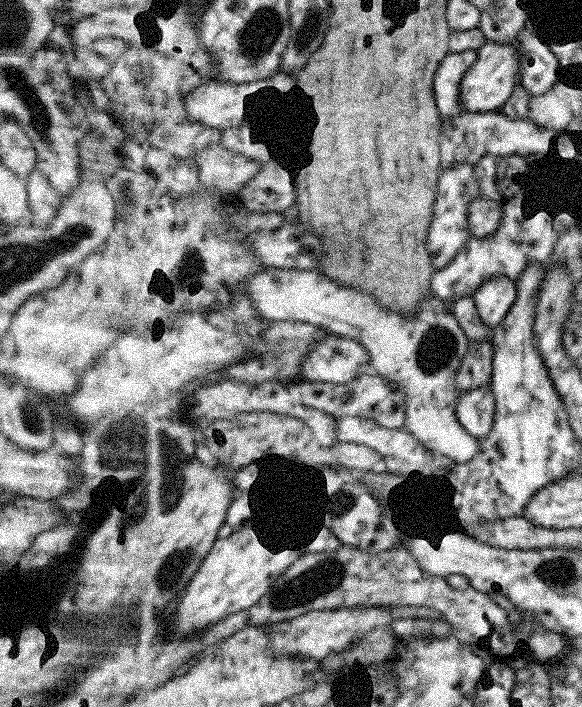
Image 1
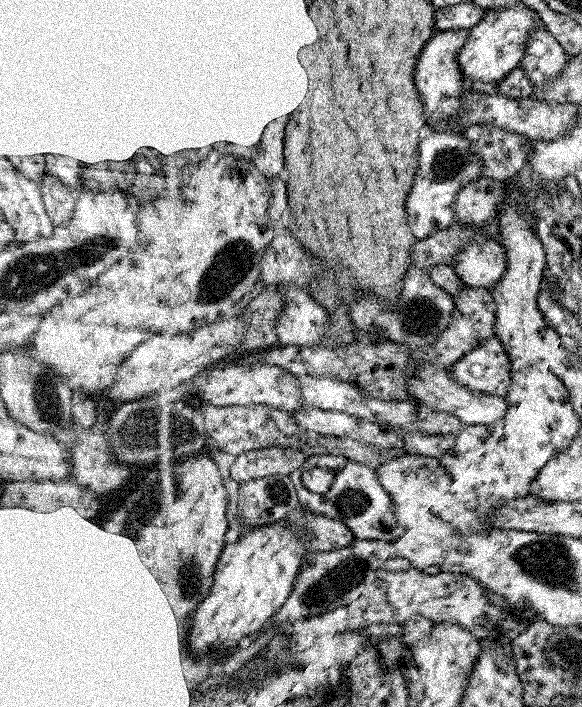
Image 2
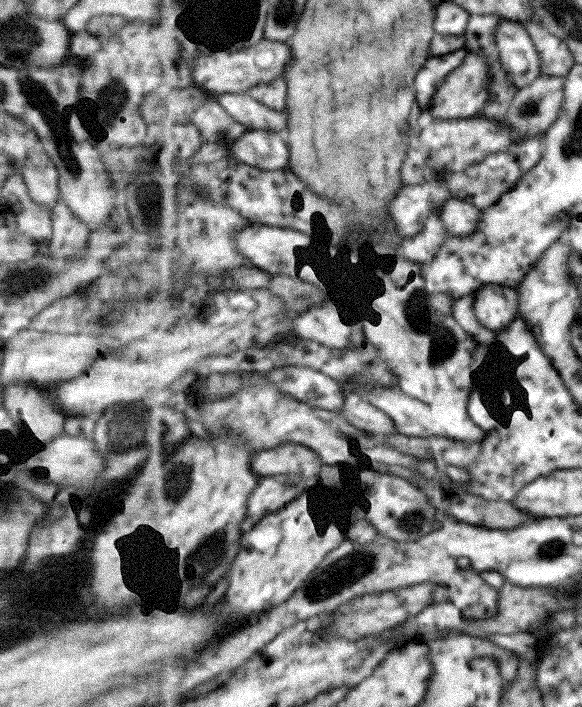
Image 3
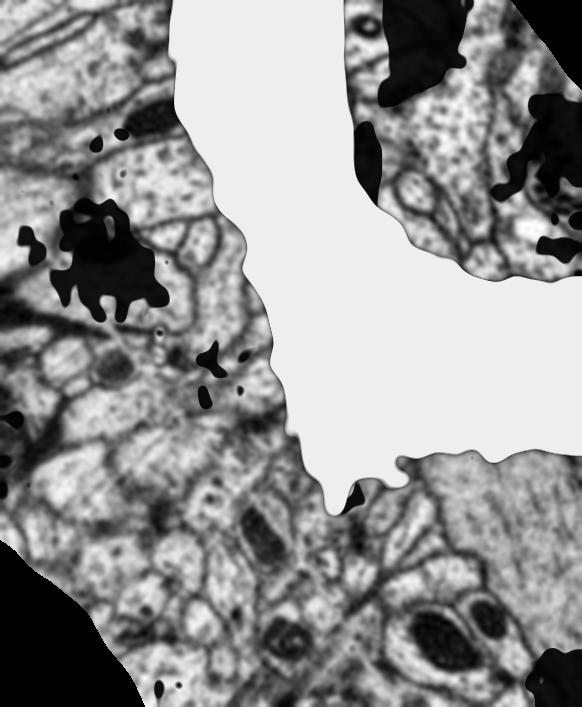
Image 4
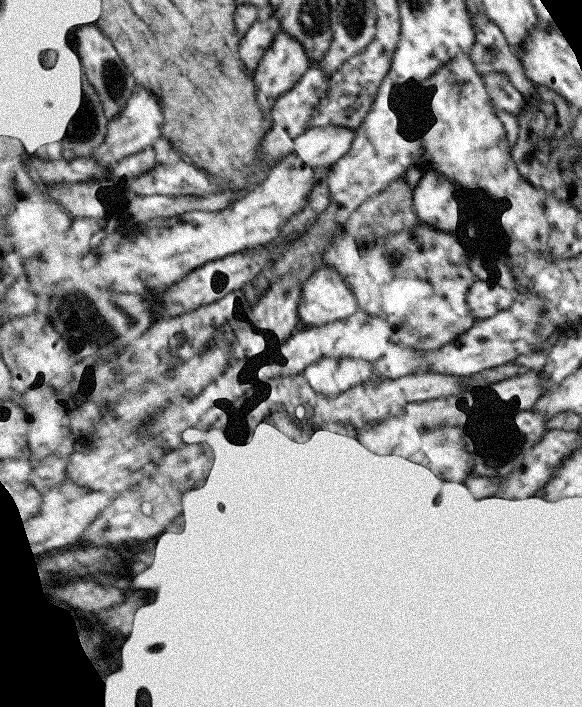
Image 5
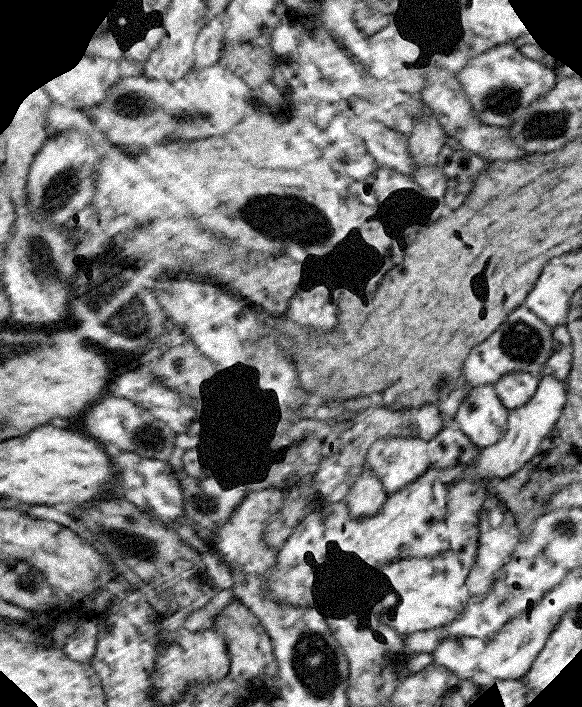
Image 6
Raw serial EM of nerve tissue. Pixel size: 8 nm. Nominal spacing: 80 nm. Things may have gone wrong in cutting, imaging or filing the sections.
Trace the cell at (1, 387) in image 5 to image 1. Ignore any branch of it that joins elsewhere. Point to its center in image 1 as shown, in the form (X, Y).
(14, 149)

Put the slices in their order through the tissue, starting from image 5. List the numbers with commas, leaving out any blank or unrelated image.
5, 4, 3, 1, 2, 6

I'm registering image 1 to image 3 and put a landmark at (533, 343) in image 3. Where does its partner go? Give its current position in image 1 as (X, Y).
(533, 346)

